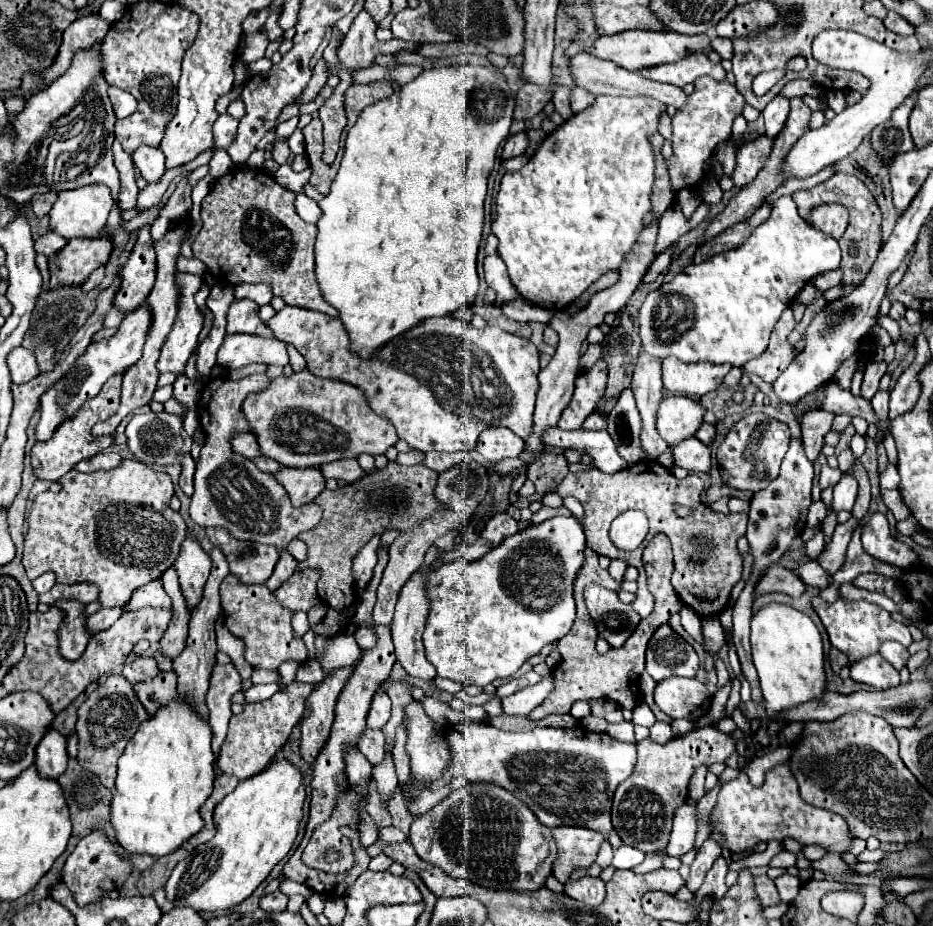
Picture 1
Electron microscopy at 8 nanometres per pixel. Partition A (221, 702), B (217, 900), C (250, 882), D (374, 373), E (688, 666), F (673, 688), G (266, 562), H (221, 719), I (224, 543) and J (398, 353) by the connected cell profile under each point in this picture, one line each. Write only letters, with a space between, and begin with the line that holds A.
A H
B C
D J
E
F
G I

